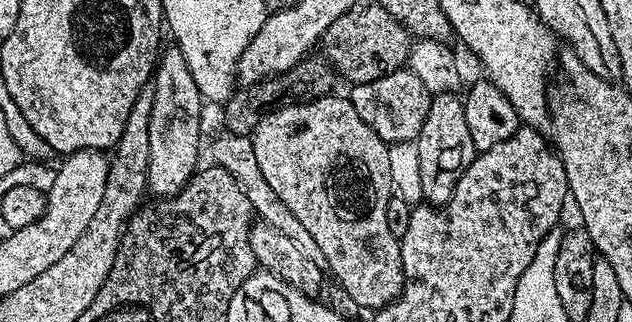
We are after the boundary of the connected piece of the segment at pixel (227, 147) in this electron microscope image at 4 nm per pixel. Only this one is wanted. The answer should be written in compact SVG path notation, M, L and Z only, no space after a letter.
M220 131L220 134L212 141L210 161L211 164L224 169L230 175L234 175L234 179L240 185L240 190L244 192L246 199L252 204L252 213L255 216L260 216L257 218L263 224L282 231L282 235L286 235L286 239L294 239L294 243L298 243L298 247L302 247L302 251L308 253L310 259L314 259L314 263L324 265L324 257L318 251L314 239L310 239L310 231L306 231L306 227L302 227L302 223L298 223L298 219L294 219L294 211L290 211L290 207L286 207L286 203L282 203L282 199L278 199L278 195L274 195L274 187L270 187L270 183L266 183L266 179L262 179L258 159L254 159L251 136L240 137L237 133Z

